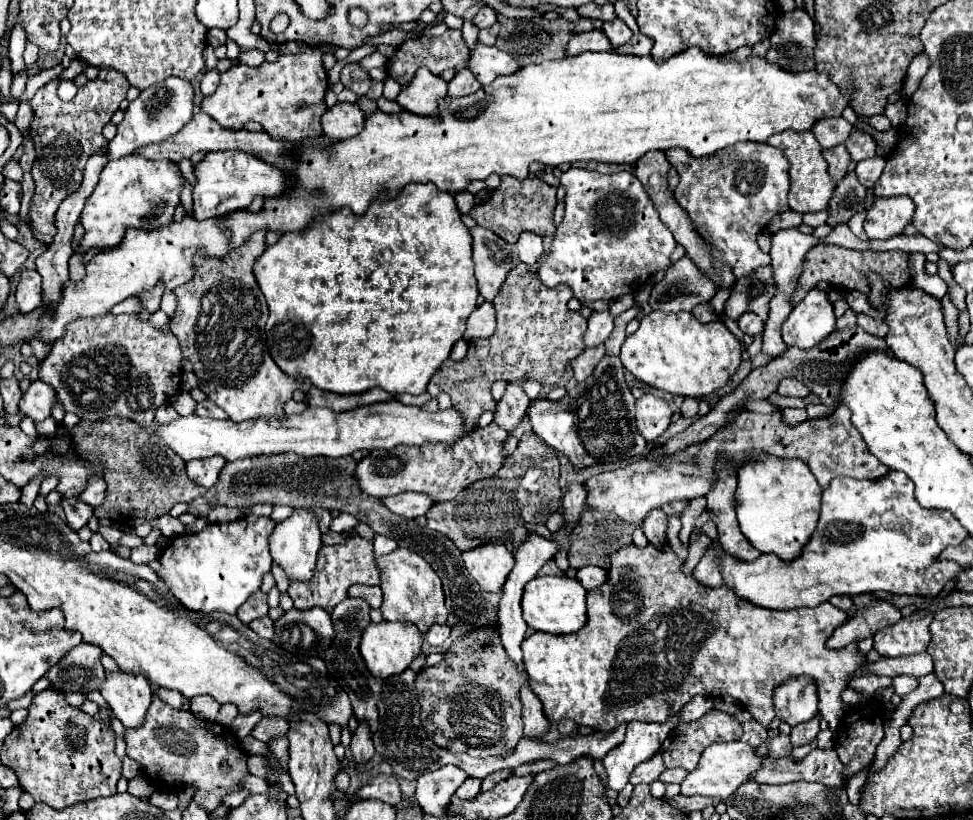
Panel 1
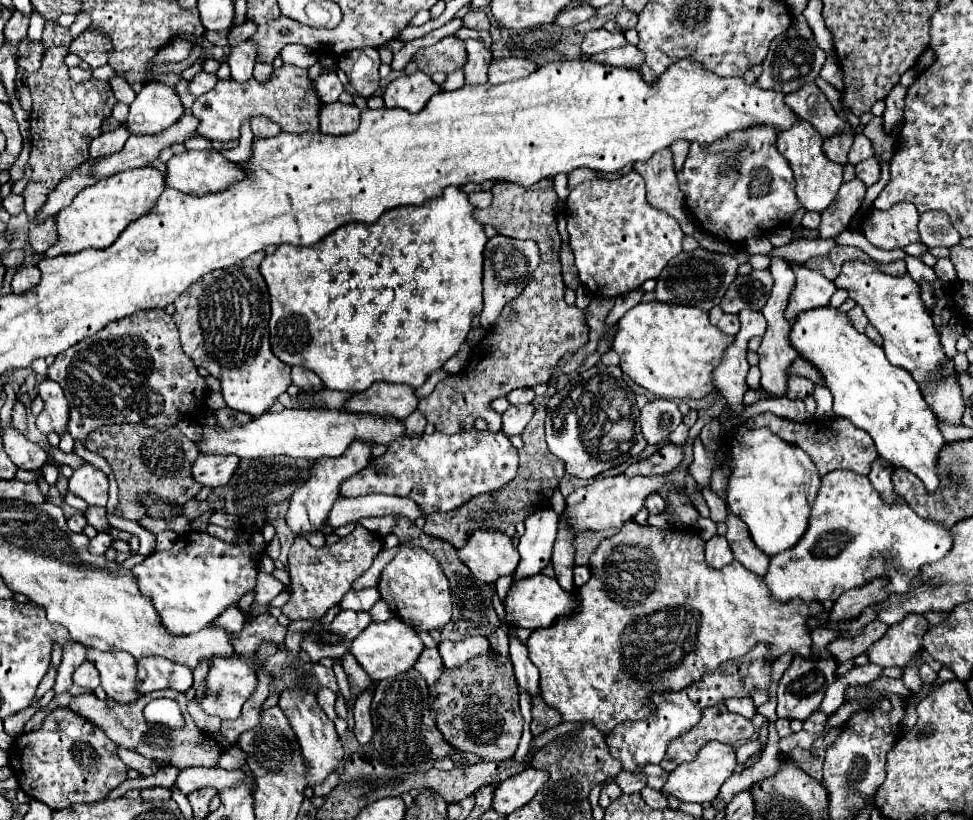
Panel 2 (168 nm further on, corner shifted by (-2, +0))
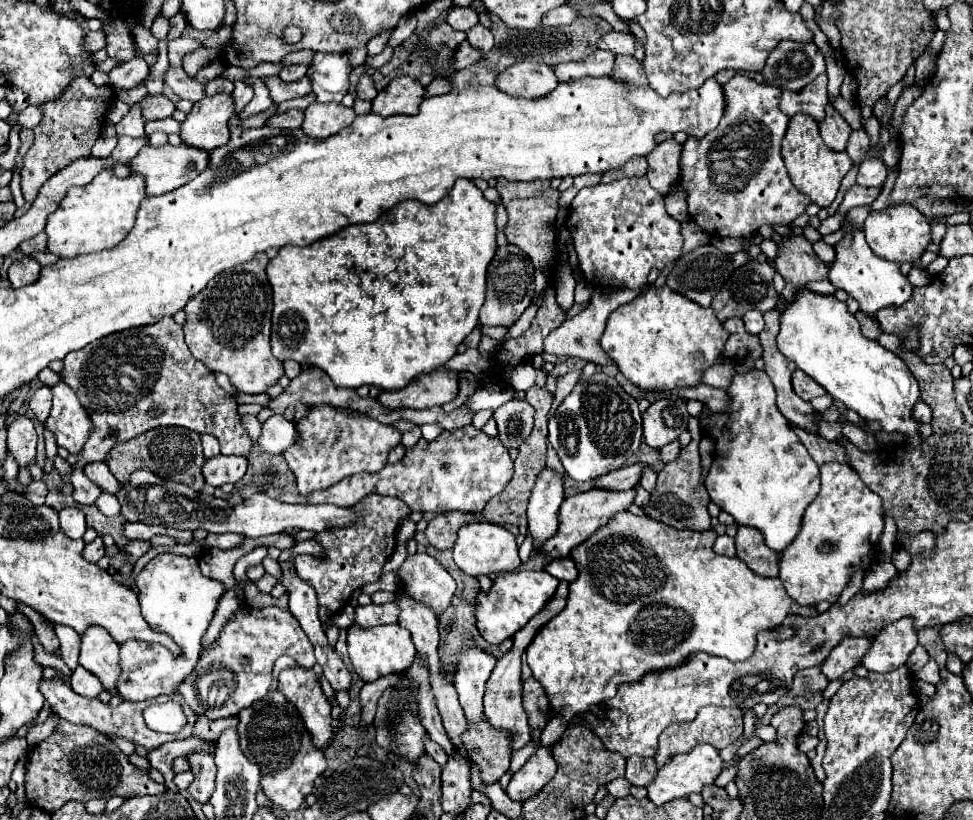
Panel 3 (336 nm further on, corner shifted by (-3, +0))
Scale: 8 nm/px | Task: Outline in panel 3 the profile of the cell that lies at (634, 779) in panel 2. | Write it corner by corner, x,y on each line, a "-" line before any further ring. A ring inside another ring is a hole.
617,778
617,780
611,780
605,788
607,788
607,794
611,794
613,798
625,798
629,794
631,784
625,778

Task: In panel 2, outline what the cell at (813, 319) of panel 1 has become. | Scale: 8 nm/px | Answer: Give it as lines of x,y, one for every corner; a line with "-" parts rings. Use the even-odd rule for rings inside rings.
794,264
796,272
796,288
792,290
790,304
784,312
784,318
788,322
794,322
800,312
818,308
818,306
828,306
832,294
836,292
834,282
824,278
820,272
808,270
800,264

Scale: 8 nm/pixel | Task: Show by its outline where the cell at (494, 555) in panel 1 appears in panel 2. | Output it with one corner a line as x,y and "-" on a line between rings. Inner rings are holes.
490,530
472,532
468,546
458,550
458,556
478,580
488,584
512,574
520,560
512,540
506,534

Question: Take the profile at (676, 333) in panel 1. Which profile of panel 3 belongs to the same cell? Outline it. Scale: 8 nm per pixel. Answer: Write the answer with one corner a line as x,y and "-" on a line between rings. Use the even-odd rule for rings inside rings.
665,284
661,288
649,286
633,302
613,310
599,346
635,386
643,390
671,390
699,384
701,372
715,364
725,340
727,332
711,308
699,306

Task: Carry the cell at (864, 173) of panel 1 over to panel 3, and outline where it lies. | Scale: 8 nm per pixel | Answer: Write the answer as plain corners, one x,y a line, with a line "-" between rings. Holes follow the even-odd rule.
871,158
871,160
865,160
861,162
859,166
859,174
857,174
857,184
861,186
877,186
881,188
883,182
887,178
887,166
881,158

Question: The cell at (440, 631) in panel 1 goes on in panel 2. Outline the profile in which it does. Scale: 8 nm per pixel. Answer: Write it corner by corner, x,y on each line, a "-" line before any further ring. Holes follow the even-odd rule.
474,636
472,640
460,640
460,642
450,642
450,640
442,640
438,644
440,656
444,666
448,668
458,668
460,664
464,664
466,660
470,660
472,656
476,656
478,652
488,652
490,650
490,642
484,636

